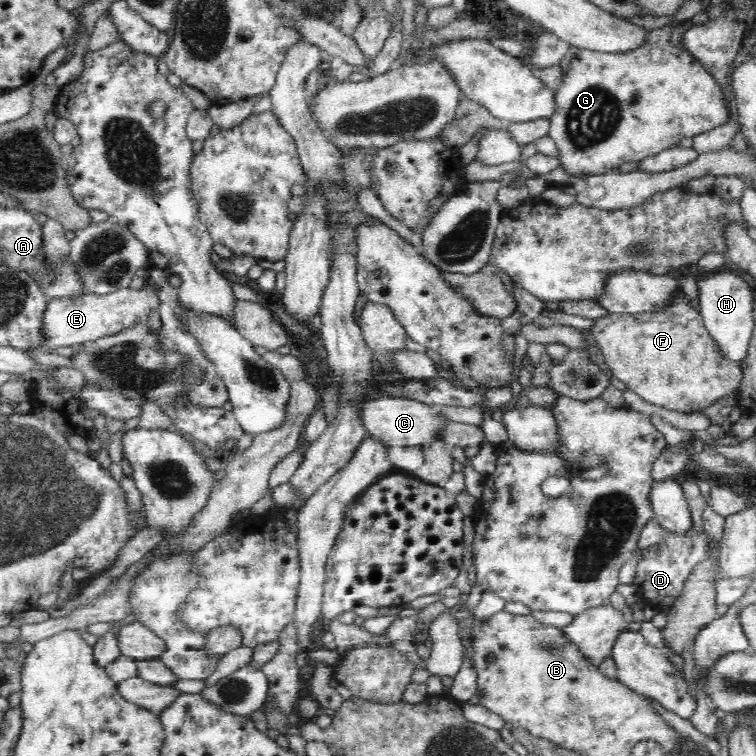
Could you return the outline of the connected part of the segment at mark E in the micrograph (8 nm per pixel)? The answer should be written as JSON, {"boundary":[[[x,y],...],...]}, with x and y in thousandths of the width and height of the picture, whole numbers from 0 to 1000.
{"boundary":[[[197,370],[184,384],[175,384],[169,377],[152,382],[151,386],[132,389],[111,389],[101,396],[63,396],[60,413],[61,440],[66,450],[56,460],[58,467],[85,458],[102,458],[115,451],[124,451],[138,444],[152,444],[156,439],[181,433],[196,423],[196,415],[204,407],[212,407],[213,381]]]}

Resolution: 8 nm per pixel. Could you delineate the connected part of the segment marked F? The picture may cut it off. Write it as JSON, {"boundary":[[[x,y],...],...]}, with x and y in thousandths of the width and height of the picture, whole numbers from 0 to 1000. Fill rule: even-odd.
{"boundary":[[[907,388],[897,390],[888,406],[876,413],[847,417],[808,414],[786,425],[787,430],[778,442],[796,464],[798,475],[808,489],[808,497],[823,503],[831,511],[831,516],[841,519],[852,532],[897,548],[913,548],[931,542],[955,526],[963,524],[975,526],[979,522],[981,488],[972,484],[971,479],[955,475],[955,470],[950,470],[950,459],[944,458],[944,450],[930,429],[926,411],[913,402]]]}

